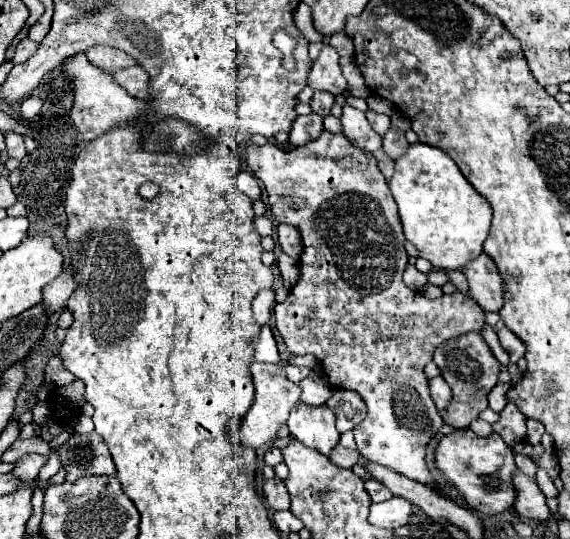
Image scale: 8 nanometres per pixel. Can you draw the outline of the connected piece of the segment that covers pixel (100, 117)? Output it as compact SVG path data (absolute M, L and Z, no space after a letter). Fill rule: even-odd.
M77 54L77 56L69 58L65 62L63 70L75 84L75 104L73 104L73 110L71 110L71 118L73 118L75 126L81 132L85 142L99 138L101 134L107 134L117 124L135 122L135 120L141 120L149 114L149 102L129 96L125 90L121 90L121 86L117 86L117 82L113 82L111 74L95 68L85 58L85 54Z

